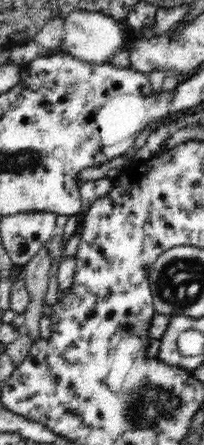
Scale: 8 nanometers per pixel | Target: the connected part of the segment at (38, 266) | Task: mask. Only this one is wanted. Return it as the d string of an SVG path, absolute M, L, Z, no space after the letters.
M47 244L37 251L35 257L22 266L22 275L29 292L30 302L25 313L23 330L33 340L40 338L41 315L43 315L44 299L49 283L49 269L53 260L48 251Z

